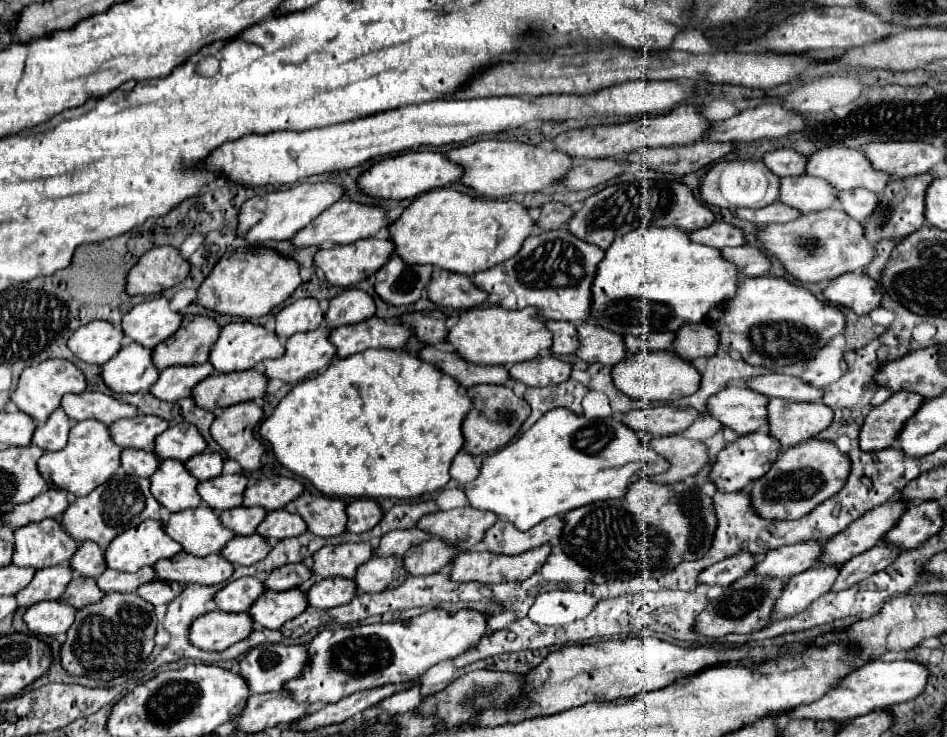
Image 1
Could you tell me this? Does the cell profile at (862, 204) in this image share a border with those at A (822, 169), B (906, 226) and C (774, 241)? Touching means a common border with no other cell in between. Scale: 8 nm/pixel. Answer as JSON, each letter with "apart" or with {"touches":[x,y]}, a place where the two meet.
{"A":{"touches":[860,187]},"B":{"touches":[873,209]},"C":{"touches":[848,214]}}

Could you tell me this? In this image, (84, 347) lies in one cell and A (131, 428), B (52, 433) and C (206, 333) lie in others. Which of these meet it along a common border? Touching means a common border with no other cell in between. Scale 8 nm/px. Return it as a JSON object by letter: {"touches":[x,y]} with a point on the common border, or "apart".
{"A":"apart","B":"apart","C":"apart"}

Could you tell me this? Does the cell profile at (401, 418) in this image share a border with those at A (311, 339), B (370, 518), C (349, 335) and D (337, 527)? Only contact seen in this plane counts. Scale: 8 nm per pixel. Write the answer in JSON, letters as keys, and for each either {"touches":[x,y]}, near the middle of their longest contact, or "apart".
{"A":{"touches":[316,372]},"B":{"touches":[367,498]},"C":{"touches":[370,348]},"D":{"touches":[330,497]}}

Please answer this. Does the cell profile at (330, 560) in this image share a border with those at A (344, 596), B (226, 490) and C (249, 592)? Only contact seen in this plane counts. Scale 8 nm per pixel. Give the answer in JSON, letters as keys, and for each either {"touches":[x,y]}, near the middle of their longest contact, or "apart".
{"A":{"touches":[335,577]},"B":"apart","C":"apart"}

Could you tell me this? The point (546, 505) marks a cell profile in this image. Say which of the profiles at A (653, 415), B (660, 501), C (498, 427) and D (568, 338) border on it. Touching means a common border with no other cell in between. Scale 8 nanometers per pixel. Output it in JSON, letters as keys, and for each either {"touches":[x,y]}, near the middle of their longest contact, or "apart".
{"A":{"touches":[628,427]},"B":{"touches":[600,500]},"C":{"touches":[501,447]},"D":"apart"}

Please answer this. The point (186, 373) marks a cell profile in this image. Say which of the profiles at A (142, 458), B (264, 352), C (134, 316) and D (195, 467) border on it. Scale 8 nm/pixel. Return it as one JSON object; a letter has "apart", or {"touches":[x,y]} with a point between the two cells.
{"A":"apart","B":{"touches":[212,365]},"C":"apart","D":"apart"}

